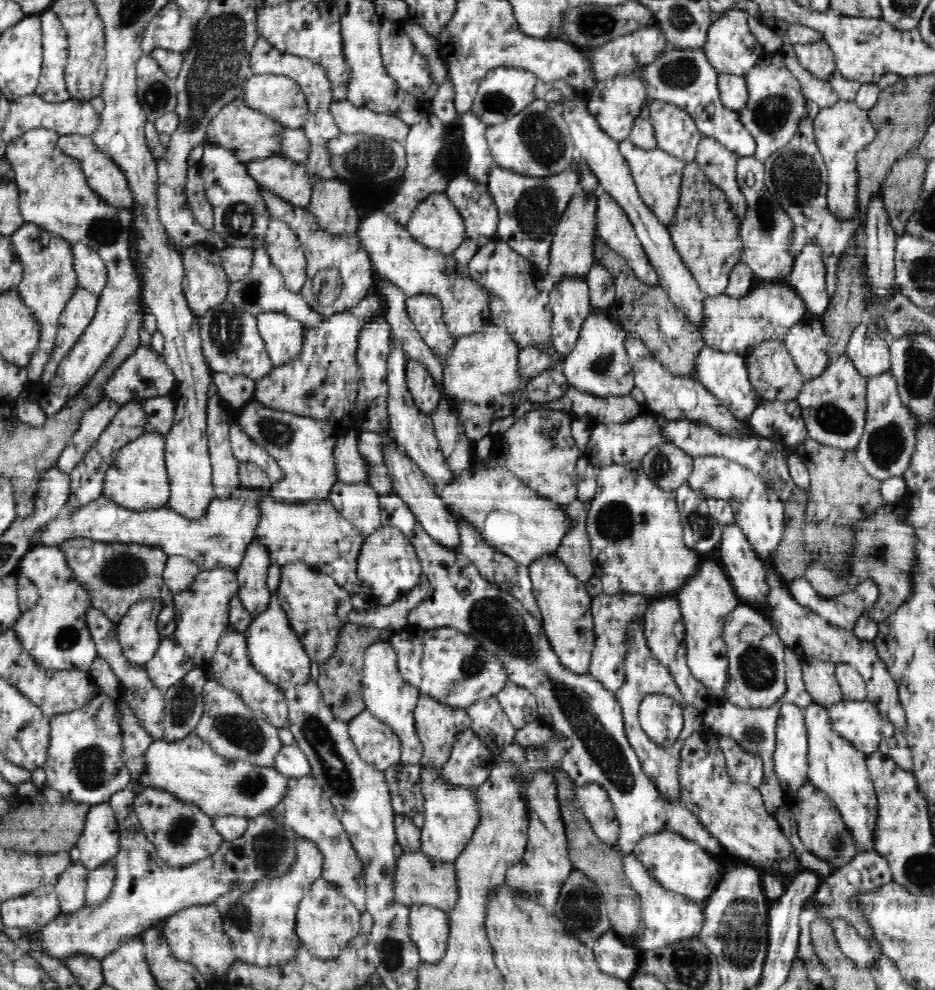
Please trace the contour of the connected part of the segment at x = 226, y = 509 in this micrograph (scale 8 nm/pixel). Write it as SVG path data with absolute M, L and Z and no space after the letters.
M249 489L235 497L214 498L198 518L184 516L168 506L142 512L132 511L102 496L72 515L61 513L48 522L40 532L36 532L31 546L56 546L69 537L88 537L102 543L132 543L160 547L168 556L184 556L191 560L200 571L226 570L237 573L248 544L254 542L254 531L260 520L258 496L262 496L259 490Z

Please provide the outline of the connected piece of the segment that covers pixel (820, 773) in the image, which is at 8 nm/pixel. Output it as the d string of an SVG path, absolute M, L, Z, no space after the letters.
M812 701L803 711L807 721L808 782L829 796L840 812L857 851L864 853L866 844L875 844L876 820L879 819L879 801L868 771L867 755L856 750L852 743L846 742L833 730L826 714L827 707Z

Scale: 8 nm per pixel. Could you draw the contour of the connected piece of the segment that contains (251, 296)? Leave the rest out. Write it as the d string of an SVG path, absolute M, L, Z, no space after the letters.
M262 246L255 249L251 269L243 280L231 282L226 301L235 308L249 312L254 316L261 314L261 312L282 312L290 319L299 321L306 330L318 327L328 320L328 318L312 309L301 296L301 293L288 291L282 273L274 266L269 254L265 252Z

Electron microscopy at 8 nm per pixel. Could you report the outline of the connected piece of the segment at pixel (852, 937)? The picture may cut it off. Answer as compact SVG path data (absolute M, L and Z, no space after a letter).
M842 919L830 921L830 924L835 929L840 949L854 961L856 966L868 968L868 964L872 964L872 960L876 960L877 957L882 955L880 945L873 937L862 938L855 931L855 928L850 927Z

